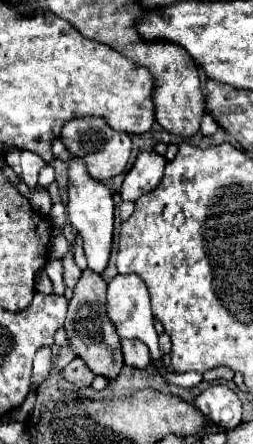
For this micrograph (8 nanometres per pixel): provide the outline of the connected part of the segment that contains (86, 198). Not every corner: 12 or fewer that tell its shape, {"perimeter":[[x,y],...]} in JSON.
{"perimeter":[[69,161],[69,223],[89,269],[103,273],[113,241],[113,197]]}

